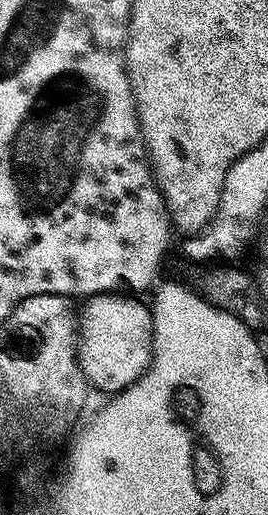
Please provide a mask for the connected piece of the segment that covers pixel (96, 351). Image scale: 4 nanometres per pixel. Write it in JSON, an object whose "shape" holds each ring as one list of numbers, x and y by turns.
{"shape":[[99,293,89,298,79,314,78,365,86,377,87,384,113,395,121,393,145,373,154,351,154,316,153,310,140,301,141,298,130,293]]}

